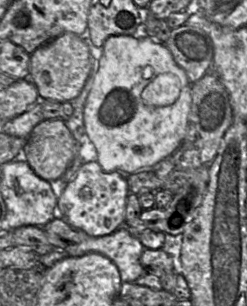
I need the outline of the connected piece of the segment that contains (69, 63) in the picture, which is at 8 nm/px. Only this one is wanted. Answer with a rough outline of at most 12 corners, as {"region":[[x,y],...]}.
{"region":[[64,33],[31,53],[40,99],[76,98],[91,70],[85,40]]}

